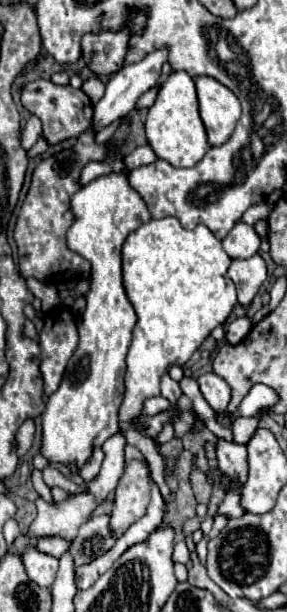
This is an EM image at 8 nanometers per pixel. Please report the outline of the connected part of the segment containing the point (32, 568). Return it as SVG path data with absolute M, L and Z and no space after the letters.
M31 547L23 555L23 565L25 565L31 581L35 581L39 587L51 587L51 583L55 581L59 561L51 555L39 553L35 547Z

